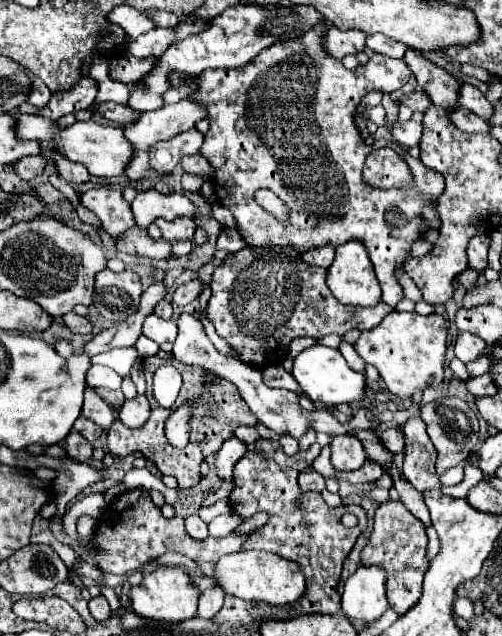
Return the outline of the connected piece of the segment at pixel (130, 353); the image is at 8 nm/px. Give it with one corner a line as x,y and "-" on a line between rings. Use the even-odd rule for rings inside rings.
119,348
119,350
109,350
103,354
97,354
91,358
91,364
101,364
101,366
109,366
113,368
119,376
129,376
131,366
137,358
137,350
135,348

